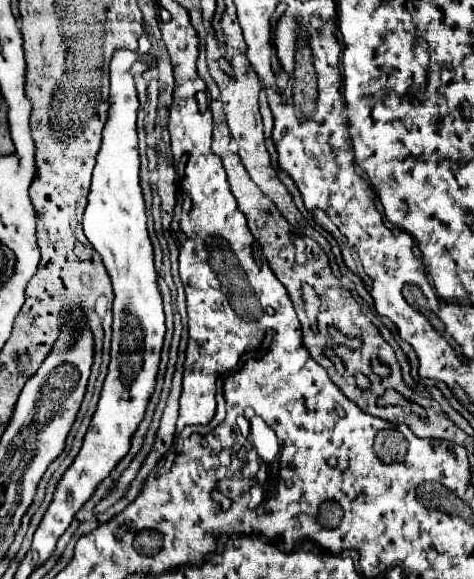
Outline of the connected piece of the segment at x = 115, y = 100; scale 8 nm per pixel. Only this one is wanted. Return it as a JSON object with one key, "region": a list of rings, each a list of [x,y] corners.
{"region":[[[116,50],[112,64],[110,64],[110,116],[108,122],[104,126],[104,134],[102,134],[102,148],[98,152],[98,162],[92,174],[92,188],[90,188],[90,198],[88,198],[88,206],[84,212],[84,234],[90,240],[90,244],[96,248],[96,252],[102,256],[104,266],[112,278],[112,286],[114,286],[114,334],[112,334],[112,350],[110,350],[110,372],[104,380],[104,388],[102,388],[102,396],[98,402],[98,408],[94,412],[90,430],[84,438],[82,450],[76,456],[76,460],[72,462],[72,466],[66,470],[66,474],[62,476],[54,500],[42,520],[42,524],[38,526],[36,534],[34,534],[34,542],[32,542],[32,550],[38,552],[40,560],[48,560],[52,556],[52,552],[56,550],[56,542],[58,538],[66,532],[66,528],[72,524],[74,516],[78,514],[78,510],[92,498],[94,490],[98,488],[98,484],[110,476],[110,472],[116,468],[116,464],[128,454],[130,450],[130,440],[136,432],[136,428],[140,426],[140,422],[144,420],[150,396],[154,392],[156,386],[156,374],[158,374],[158,364],[160,364],[160,352],[162,352],[162,344],[164,344],[164,334],[166,334],[166,326],[164,326],[164,306],[162,306],[162,294],[158,288],[158,272],[154,268],[154,260],[152,260],[152,242],[148,238],[148,230],[146,230],[146,210],[144,210],[144,198],[142,198],[142,188],[140,188],[140,176],[138,176],[138,168],[140,168],[140,160],[138,160],[138,136],[136,136],[136,114],[138,114],[138,96],[136,96],[136,84],[134,84],[134,76],[130,74],[132,64],[138,60],[136,52],[128,52],[128,50]]]}

